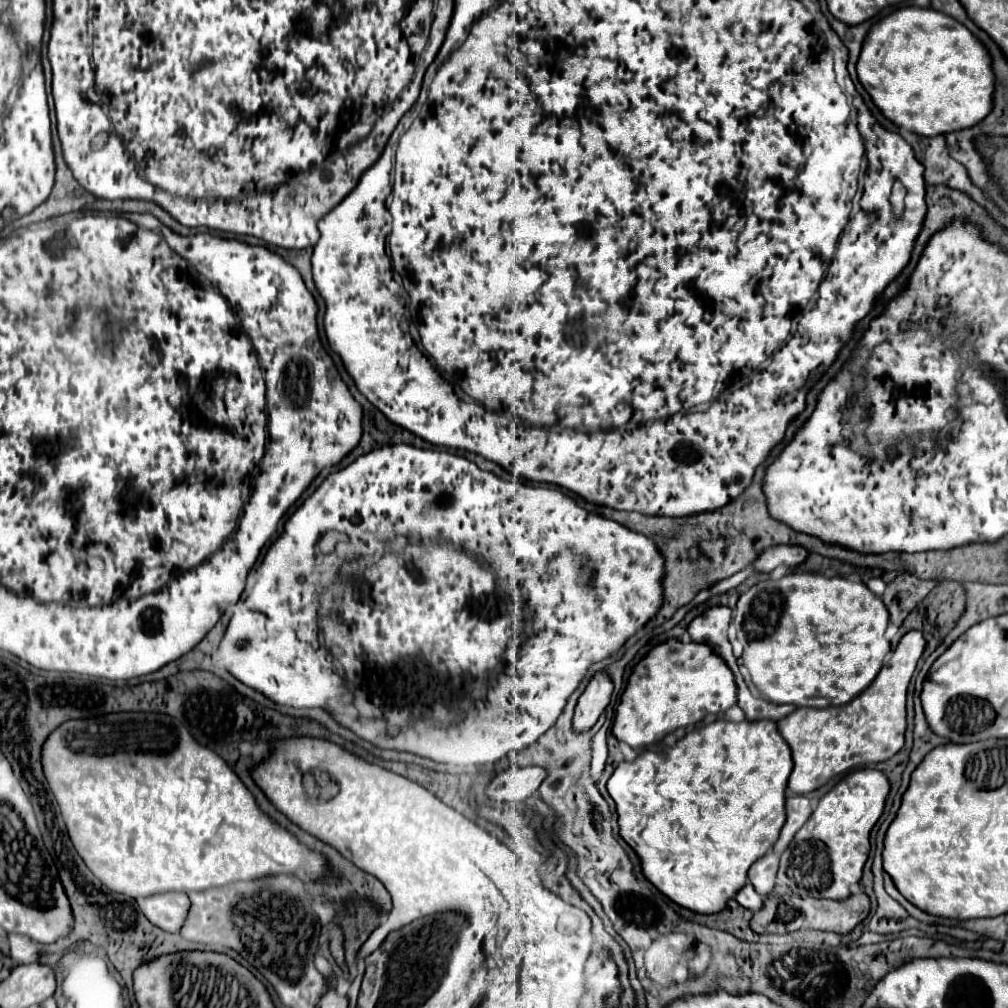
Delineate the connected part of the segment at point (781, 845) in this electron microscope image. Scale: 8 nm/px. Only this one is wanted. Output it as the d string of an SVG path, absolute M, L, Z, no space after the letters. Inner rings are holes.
M791 796L791 798L787 798L785 810L787 810L787 822L785 822L785 826L781 828L779 840L777 840L775 846L773 846L773 852L775 852L775 854L783 854L783 852L787 850L787 846L791 844L793 836L797 834L797 830L809 820L809 816L811 816L811 812L813 812L811 802L809 802L809 798L805 798L805 796Z

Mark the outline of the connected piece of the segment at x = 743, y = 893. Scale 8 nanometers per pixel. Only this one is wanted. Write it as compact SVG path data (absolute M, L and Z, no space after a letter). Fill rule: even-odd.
M745 884L745 886L737 892L735 900L737 900L743 908L747 908L747 910L751 910L751 912L759 912L761 906L763 906L761 896L759 896L759 894L755 892L755 888L751 888L749 884Z

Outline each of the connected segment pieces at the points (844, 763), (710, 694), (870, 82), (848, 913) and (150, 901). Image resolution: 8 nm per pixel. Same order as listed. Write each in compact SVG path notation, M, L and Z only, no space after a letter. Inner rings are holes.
M919 630L907 632L873 684L839 708L797 708L777 722L777 728L793 752L793 772L787 788L795 794L807 794L823 786L829 778L847 770L877 764L897 754L905 742L905 698L907 686L925 648L925 638Z
M667 640L655 646L633 670L625 692L621 694L621 702L617 706L613 734L617 740L629 744L631 748L645 748L663 736L675 732L677 728L685 728L689 724L701 722L707 714L719 714L729 710L737 704L737 684L729 666L709 648L703 644L683 644L679 640Z
M905 6L875 22L863 42L857 60L857 76L887 120L921 136L937 136L975 126L975 122L981 122L991 108L993 74L987 50L963 24L933 8Z
M859 892L845 900L805 898L801 904L805 922L817 930L849 934L869 914L869 896Z
M159 894L153 898L137 898L137 902L149 922L165 932L179 932L191 910L187 894Z

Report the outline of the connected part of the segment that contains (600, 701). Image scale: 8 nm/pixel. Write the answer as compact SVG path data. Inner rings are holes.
M597 674L589 682L587 690L581 694L581 698L575 706L575 716L573 716L575 732L587 732L595 726L595 722L603 714L605 706L609 704L611 692L613 692L613 682L609 680L607 674Z

